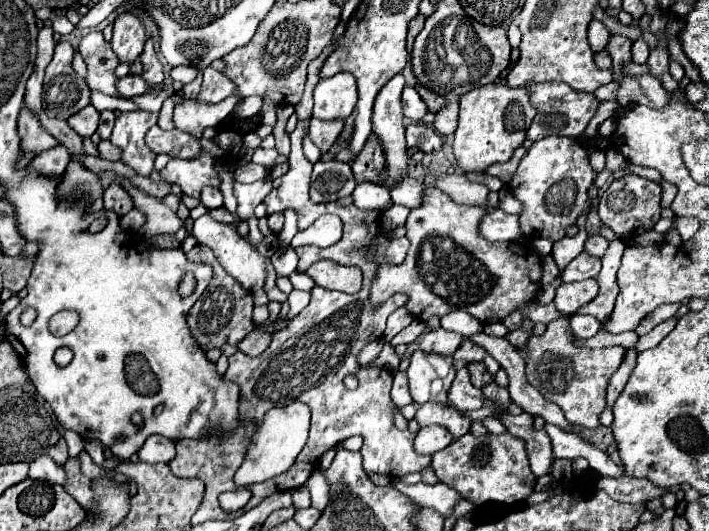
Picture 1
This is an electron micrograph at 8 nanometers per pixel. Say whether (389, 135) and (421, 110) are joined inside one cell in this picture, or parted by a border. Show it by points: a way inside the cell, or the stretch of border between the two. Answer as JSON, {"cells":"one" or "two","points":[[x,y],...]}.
{"cells":"two","points":[[405,86],[404,91],[402,92],[402,104],[403,113],[406,121]]}

